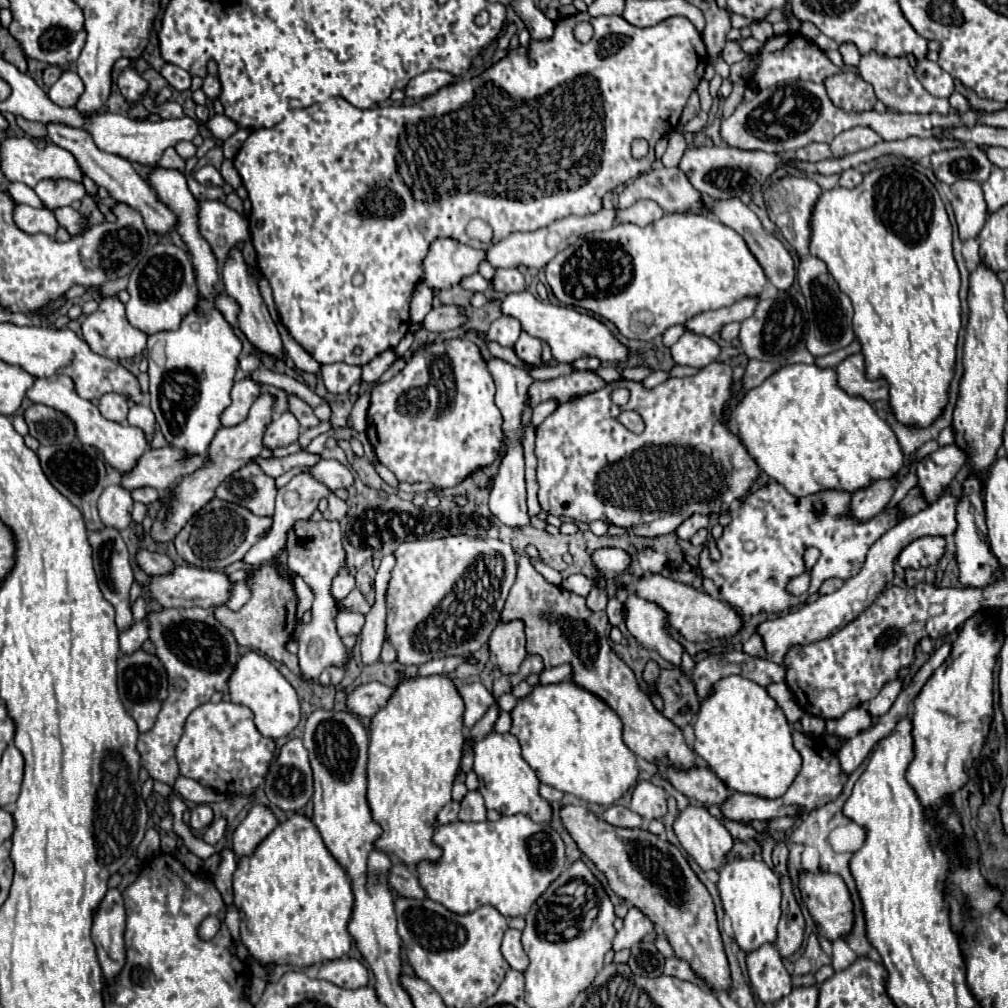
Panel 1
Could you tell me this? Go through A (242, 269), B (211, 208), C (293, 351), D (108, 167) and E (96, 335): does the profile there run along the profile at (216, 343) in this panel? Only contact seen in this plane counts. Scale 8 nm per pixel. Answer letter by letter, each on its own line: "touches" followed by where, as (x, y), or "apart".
A: touches (219, 274)
B: touches (204, 237)
C: apart
D: touches (163, 204)
E: touches (146, 345)

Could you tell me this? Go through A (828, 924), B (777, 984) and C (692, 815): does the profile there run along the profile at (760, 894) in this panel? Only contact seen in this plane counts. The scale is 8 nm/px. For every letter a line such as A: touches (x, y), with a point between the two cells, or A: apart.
A: apart
B: touches (759, 946)
C: touches (724, 863)

